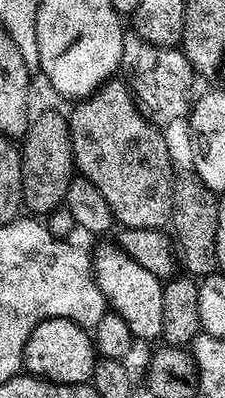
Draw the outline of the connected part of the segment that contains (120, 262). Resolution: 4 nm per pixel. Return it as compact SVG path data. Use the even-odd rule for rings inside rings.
M105 242L97 251L92 251L93 275L103 292L108 309L123 316L127 328L131 328L134 339L161 338L163 328L163 292L162 279L156 278L147 268L135 264L131 256L120 245Z

